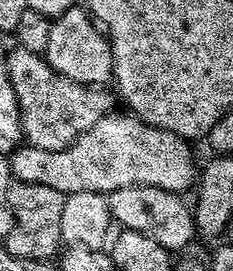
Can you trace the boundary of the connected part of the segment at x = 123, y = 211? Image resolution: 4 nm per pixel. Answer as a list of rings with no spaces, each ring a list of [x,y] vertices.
[[[132,186],[131,188],[119,188],[108,196],[109,213],[118,227],[143,232],[155,240],[170,252],[181,250],[189,246],[197,234],[197,224],[194,211],[184,202],[185,198],[180,193],[164,191],[163,188],[151,188],[150,186]]]

